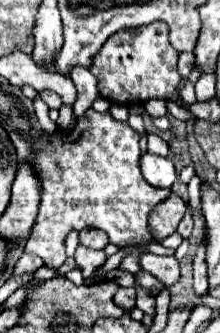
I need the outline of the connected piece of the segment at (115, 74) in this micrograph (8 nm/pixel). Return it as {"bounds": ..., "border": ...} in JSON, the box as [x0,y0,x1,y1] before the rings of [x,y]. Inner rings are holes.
{"bounds":[90,21,190,121],"border":[[[162,21],[144,25],[134,31],[120,31],[110,37],[100,53],[96,53],[90,73],[98,77],[98,91],[110,103],[142,105],[148,99],[168,99],[168,113],[176,119],[188,121],[190,113],[178,107],[174,95],[180,87],[180,75],[176,71],[178,53],[168,43],[168,27]]]}

